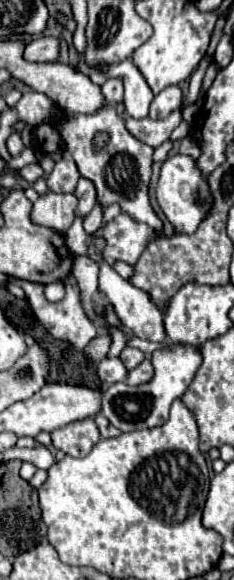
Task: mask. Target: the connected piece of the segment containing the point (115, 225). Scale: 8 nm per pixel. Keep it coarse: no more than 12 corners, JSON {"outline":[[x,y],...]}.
{"outline":[[119,214],[93,238],[103,258],[137,264],[155,238],[151,226]]}

